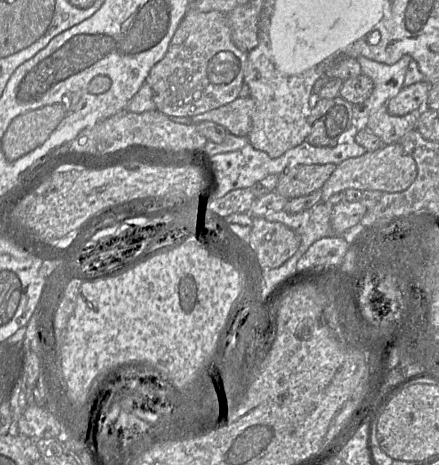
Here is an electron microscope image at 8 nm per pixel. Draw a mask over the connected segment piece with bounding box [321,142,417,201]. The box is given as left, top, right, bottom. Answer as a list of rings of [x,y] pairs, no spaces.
[[[398,142],[385,144],[380,149],[366,151],[363,155],[348,158],[339,163],[321,188],[321,201],[328,201],[337,192],[349,188],[364,190],[379,190],[388,193],[406,190],[417,176],[417,166],[413,157],[408,154]]]

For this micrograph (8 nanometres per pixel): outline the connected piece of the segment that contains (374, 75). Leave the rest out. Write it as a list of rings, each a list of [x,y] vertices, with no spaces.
[[[404,55],[395,64],[379,63],[363,56],[356,59],[361,66],[362,74],[368,76],[374,84],[371,95],[362,103],[353,104],[353,116],[356,119],[369,117],[404,87],[403,82],[407,67],[412,60]]]

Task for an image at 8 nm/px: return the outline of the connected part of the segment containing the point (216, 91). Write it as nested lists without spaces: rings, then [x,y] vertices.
[[[190,7],[182,19],[178,29],[173,35],[168,50],[164,57],[157,62],[150,70],[149,76],[147,78],[147,83],[150,85],[153,94],[153,100],[156,104],[156,109],[169,117],[176,116],[186,116],[192,117],[197,114],[201,114],[207,112],[209,110],[218,108],[225,104],[228,104],[234,101],[239,97],[240,91],[245,82],[245,69],[248,62],[248,53],[242,49],[240,49],[232,40],[232,33],[228,22],[227,13],[223,13],[221,11],[209,11],[209,12],[201,12],[195,8]]]

